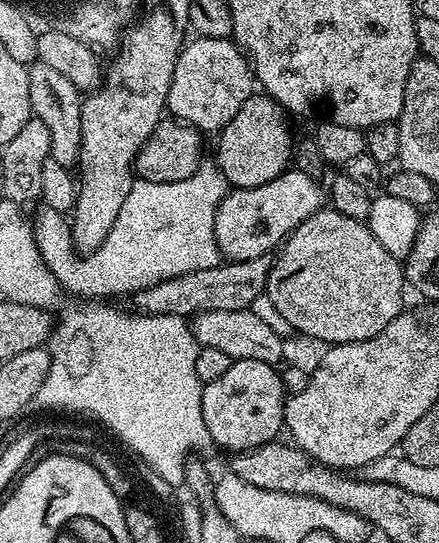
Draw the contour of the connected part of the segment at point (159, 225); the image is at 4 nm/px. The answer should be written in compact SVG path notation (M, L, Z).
M215 163L201 164L200 169L190 175L190 179L181 181L133 180L130 195L126 195L126 203L122 203L122 211L118 211L118 219L114 219L114 227L110 227L110 235L106 235L102 247L83 259L78 259L76 248L72 246L69 222L63 216L40 213L32 221L32 230L46 267L50 267L65 294L73 293L76 299L112 299L108 297L120 297L123 293L131 295L166 279L174 279L190 271L206 271L206 267L221 264L222 254L214 235L214 219L220 200L229 191L229 183Z

